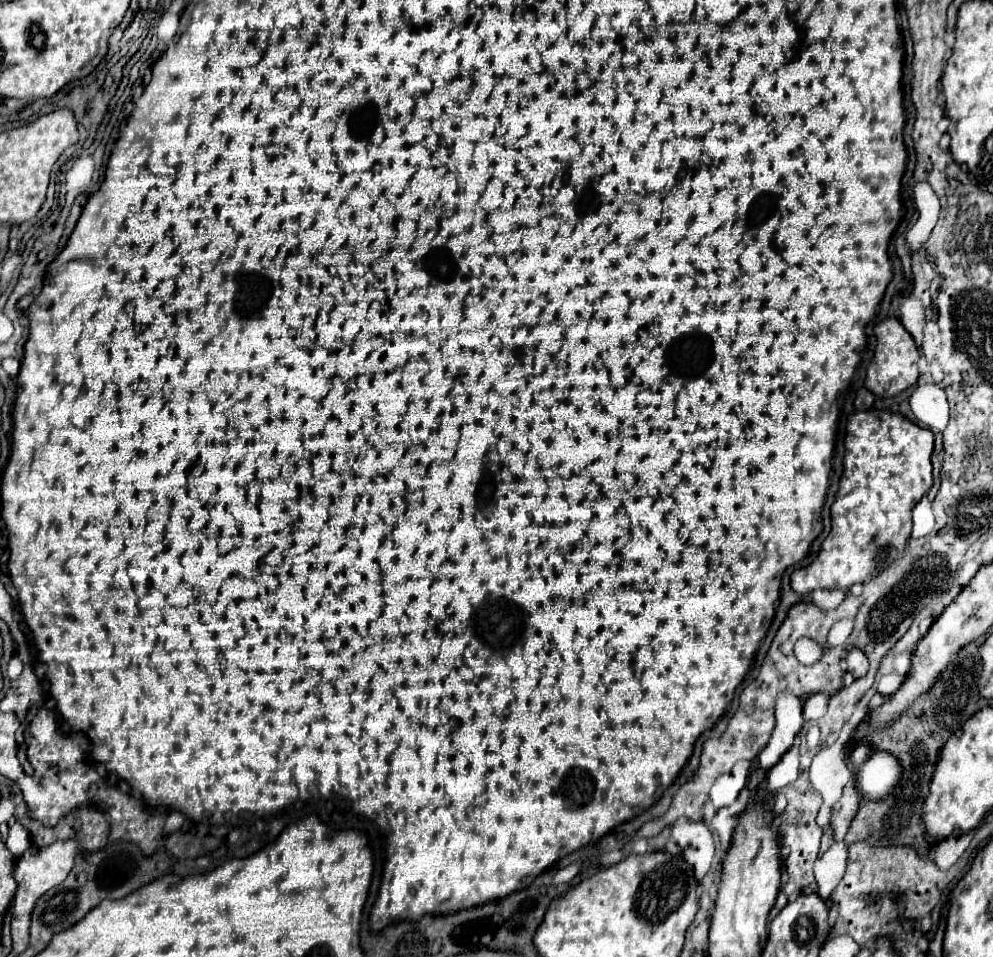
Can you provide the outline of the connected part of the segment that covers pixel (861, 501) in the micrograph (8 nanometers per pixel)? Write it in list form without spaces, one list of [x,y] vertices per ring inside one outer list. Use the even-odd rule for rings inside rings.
[[[860,411],[848,417],[846,425],[846,455],[844,475],[836,501],[832,503],[832,531],[824,539],[816,561],[804,569],[792,573],[792,589],[798,595],[808,595],[816,589],[848,591],[856,583],[866,583],[876,571],[890,567],[898,555],[906,549],[906,541],[912,533],[912,509],[932,487],[932,455],[934,437],[930,431],[910,423],[900,413],[890,411]]]

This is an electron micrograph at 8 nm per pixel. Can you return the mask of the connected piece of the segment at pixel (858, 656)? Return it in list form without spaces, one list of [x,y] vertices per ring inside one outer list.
[[[850,649],[844,657],[846,661],[846,671],[850,671],[854,675],[854,679],[860,679],[868,673],[868,659],[860,649]]]

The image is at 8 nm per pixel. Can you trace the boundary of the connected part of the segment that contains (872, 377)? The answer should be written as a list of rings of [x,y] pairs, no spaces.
[[[888,317],[876,325],[876,355],[872,363],[868,365],[868,375],[866,375],[866,389],[872,391],[876,397],[894,397],[918,383],[918,367],[916,361],[920,359],[918,347],[914,343],[914,337],[902,327],[902,323],[896,317]]]

